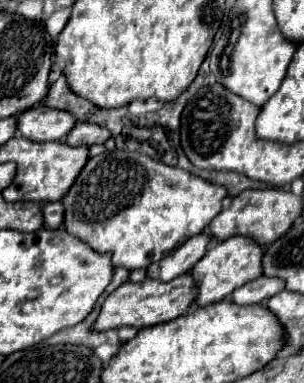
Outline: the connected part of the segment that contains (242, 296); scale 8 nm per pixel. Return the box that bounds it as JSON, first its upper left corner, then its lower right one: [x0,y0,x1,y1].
[231,276,285,306]

